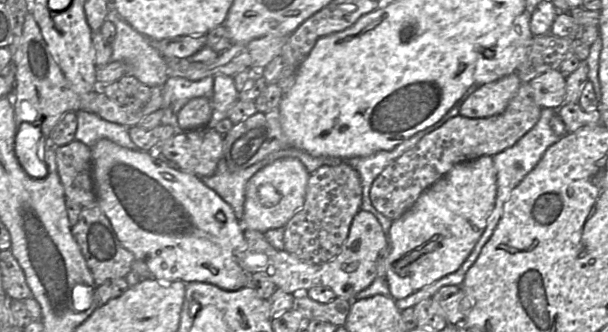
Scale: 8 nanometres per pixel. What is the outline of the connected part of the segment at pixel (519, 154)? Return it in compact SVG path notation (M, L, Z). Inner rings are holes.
M543 108L541 111L540 118L536 125L526 133L517 143L515 143L512 147L503 150L502 152L492 156L494 167L497 172L497 194L495 205L491 215L488 218L487 226L476 243L474 249L464 261L462 266L452 274L446 275L443 278L437 280L436 282L423 287L422 289L416 291L415 293L409 295L408 297L400 300L396 300L396 306L400 311L403 311L406 308L414 307L420 301L425 299L432 299L435 293L443 286L455 285L462 286L464 282L464 278L466 272L469 268L474 264L476 259L478 258L483 246L489 240L491 235L493 234L502 214L505 202L509 199L512 190L525 178L525 176L532 171L535 166L539 163L545 151L557 142L561 137L558 137L554 134L553 130L550 127L550 121L552 116L558 110L552 108Z

